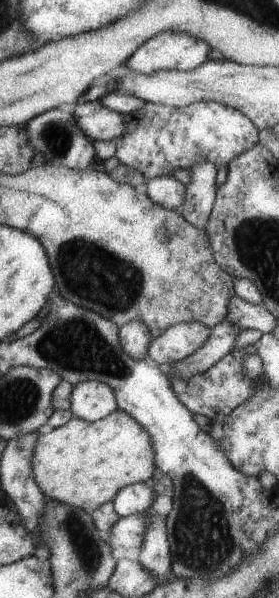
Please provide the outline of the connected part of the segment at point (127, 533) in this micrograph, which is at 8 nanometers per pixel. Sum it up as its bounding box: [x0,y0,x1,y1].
[107,512,148,555]

